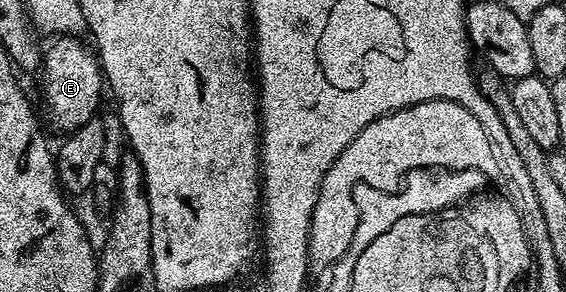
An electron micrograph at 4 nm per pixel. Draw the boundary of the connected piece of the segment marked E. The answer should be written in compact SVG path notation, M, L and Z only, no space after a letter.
M60 36L52 47L42 54L42 69L39 71L40 94L44 97L44 106L48 109L48 118L56 130L71 132L82 128L91 118L97 117L100 106L100 93L105 93L106 79L100 69L100 63L89 43L76 42L75 37Z

